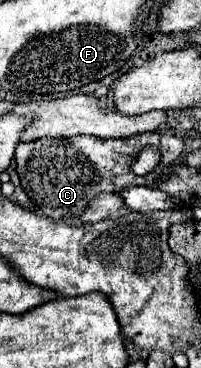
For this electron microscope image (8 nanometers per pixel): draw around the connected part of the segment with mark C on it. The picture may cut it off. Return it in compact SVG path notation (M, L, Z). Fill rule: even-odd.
M150 132L150 134L136 134L130 138L118 140L104 140L98 136L74 136L74 138L40 138L28 144L16 146L16 164L18 176L22 180L24 192L36 204L42 216L52 220L64 220L68 224L78 224L76 220L88 208L90 200L96 198L100 192L114 192L118 194L122 188L128 186L152 186L162 176L162 172L172 166L178 156L182 154L184 138L178 134L166 132ZM144 146L154 146L160 150L160 164L146 176L138 176L132 172L132 162L136 154Z

